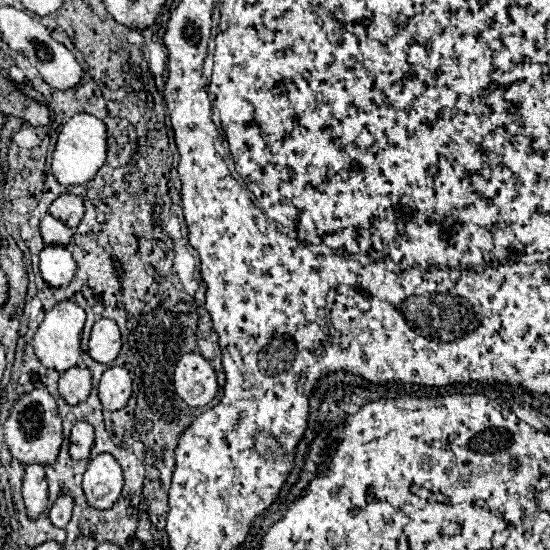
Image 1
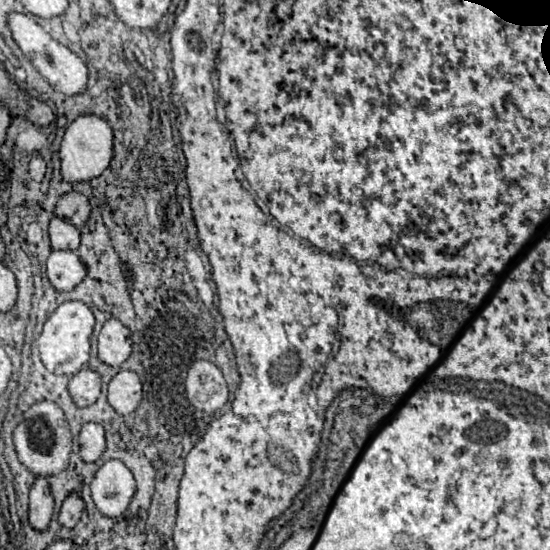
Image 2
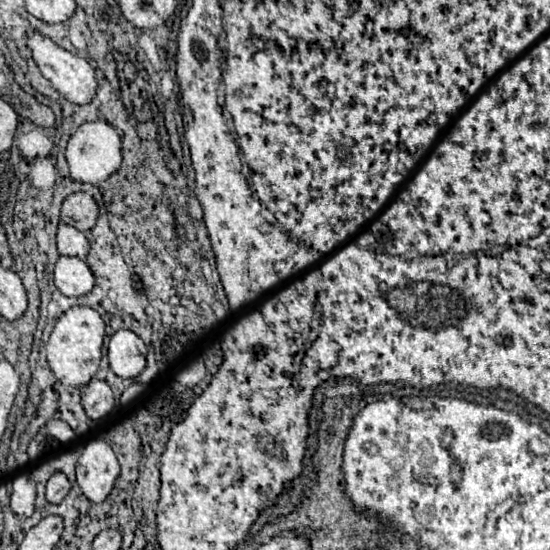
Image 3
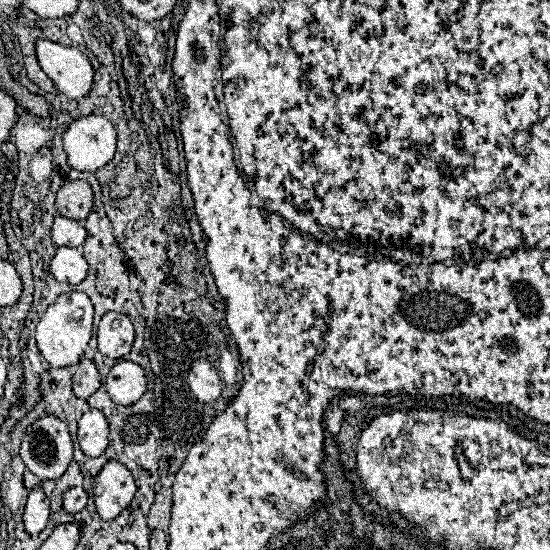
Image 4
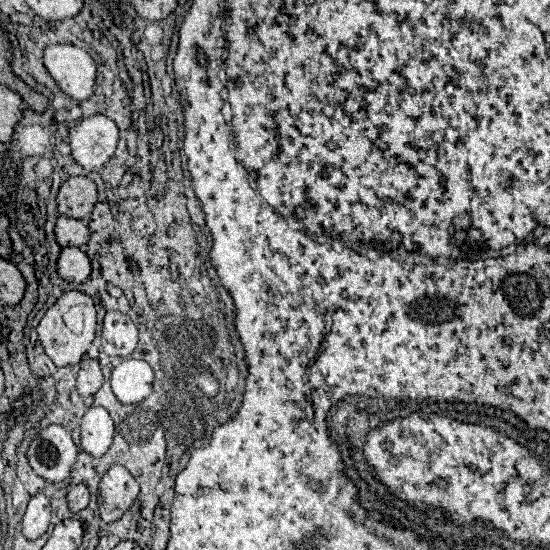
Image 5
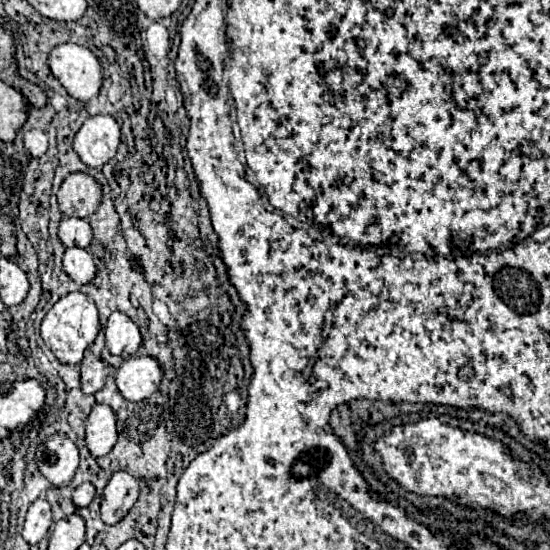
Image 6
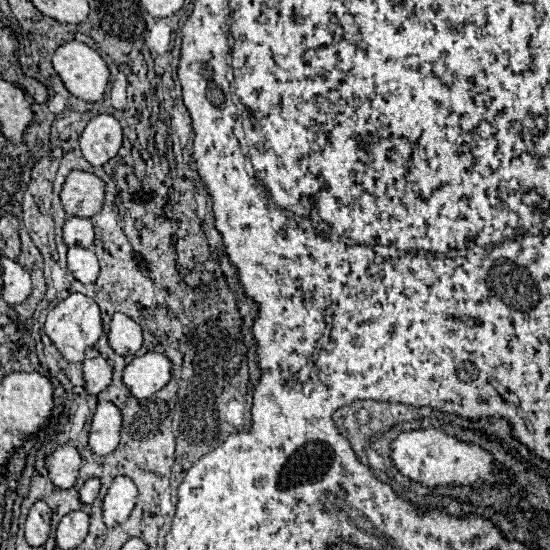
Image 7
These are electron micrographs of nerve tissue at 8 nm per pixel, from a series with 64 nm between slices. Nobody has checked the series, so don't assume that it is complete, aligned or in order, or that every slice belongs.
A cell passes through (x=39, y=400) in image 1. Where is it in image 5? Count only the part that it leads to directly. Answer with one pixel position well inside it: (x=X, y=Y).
(x=53, y=455)

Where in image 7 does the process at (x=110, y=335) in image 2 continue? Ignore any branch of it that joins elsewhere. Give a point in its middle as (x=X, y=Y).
(x=126, y=337)

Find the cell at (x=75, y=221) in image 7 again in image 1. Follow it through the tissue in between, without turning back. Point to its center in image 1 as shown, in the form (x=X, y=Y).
(x=55, y=233)

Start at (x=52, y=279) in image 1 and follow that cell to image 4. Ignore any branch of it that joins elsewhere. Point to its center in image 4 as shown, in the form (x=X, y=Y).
(x=69, y=266)

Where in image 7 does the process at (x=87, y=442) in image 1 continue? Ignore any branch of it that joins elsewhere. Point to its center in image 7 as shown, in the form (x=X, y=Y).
(x=105, y=433)

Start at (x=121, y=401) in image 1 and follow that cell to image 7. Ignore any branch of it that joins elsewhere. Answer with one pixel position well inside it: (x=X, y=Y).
(x=150, y=373)

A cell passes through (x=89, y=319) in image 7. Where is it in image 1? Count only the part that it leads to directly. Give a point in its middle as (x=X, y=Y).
(x=58, y=345)

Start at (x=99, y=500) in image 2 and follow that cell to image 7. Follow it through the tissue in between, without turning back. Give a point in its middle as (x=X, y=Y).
(x=122, y=496)

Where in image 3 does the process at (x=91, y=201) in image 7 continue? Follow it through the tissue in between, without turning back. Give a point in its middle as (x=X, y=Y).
(x=80, y=210)

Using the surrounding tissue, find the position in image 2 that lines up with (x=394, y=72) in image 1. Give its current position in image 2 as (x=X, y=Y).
(x=403, y=79)

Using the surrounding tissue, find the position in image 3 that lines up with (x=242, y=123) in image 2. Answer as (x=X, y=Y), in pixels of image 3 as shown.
(x=245, y=129)

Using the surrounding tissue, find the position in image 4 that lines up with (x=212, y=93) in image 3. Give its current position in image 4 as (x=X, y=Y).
(x=206, y=86)

